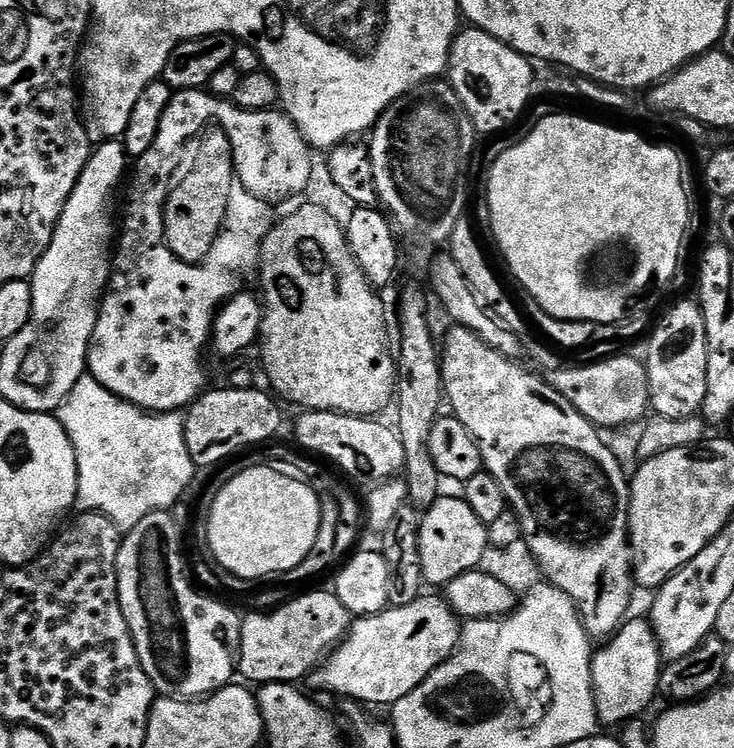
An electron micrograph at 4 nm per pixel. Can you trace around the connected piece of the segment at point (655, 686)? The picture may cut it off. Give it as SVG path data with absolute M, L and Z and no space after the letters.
M625 619L620 631L607 641L604 649L597 651L592 658L592 685L594 686L594 698L596 699L596 713L601 725L617 724L623 726L637 718L643 717L644 711L652 704L652 699L657 699L660 690L660 673L662 671L662 657L660 644L651 623L647 619Z

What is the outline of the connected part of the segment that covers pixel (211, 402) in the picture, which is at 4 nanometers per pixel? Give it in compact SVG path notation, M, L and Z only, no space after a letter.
M223 387L216 388L213 392L205 391L192 401L184 416L186 446L190 450L190 458L200 470L220 466L227 456L235 457L253 446L263 445L260 443L270 439L280 428L277 401L267 391L264 393L256 388Z

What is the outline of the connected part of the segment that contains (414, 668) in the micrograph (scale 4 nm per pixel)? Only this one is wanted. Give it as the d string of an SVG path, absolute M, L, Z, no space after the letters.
M422 594L410 606L389 607L377 616L353 619L349 634L341 641L336 652L328 657L310 677L310 683L324 692L337 692L364 704L397 704L410 694L440 664L445 664L460 646L461 617L453 612L447 599Z

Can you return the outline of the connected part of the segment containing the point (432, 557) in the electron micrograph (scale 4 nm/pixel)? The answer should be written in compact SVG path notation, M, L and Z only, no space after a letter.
M441 495L423 513L420 521L420 557L422 574L429 585L446 586L454 578L481 567L484 551L489 551L488 529L470 510L470 506L459 495Z

